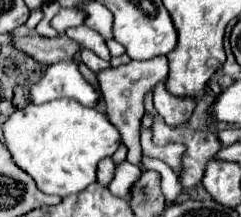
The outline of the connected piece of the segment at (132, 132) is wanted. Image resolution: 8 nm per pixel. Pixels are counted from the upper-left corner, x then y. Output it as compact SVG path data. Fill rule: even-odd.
M78 55L74 57L74 61L80 63L80 65L78 65L78 67L80 67L80 73L84 73L84 77L90 81L100 95L104 95L108 119L110 119L110 123L120 131L120 137L122 137L122 143L124 144L121 144L112 156L115 165L118 165L118 163L121 163L125 159L128 159L128 161L134 163L134 165L140 165L142 149L140 149L140 135L138 135L138 133L140 133L140 119L142 119L142 115L144 115L144 95L146 95L148 91L152 91L158 81L166 79L166 75L168 75L168 59L166 59L164 55L146 59L146 61L136 61L136 59L132 59L132 61L126 63L126 65L108 67L108 69L100 71L100 73L98 73L98 82L96 73L94 73L90 67L86 67Z

